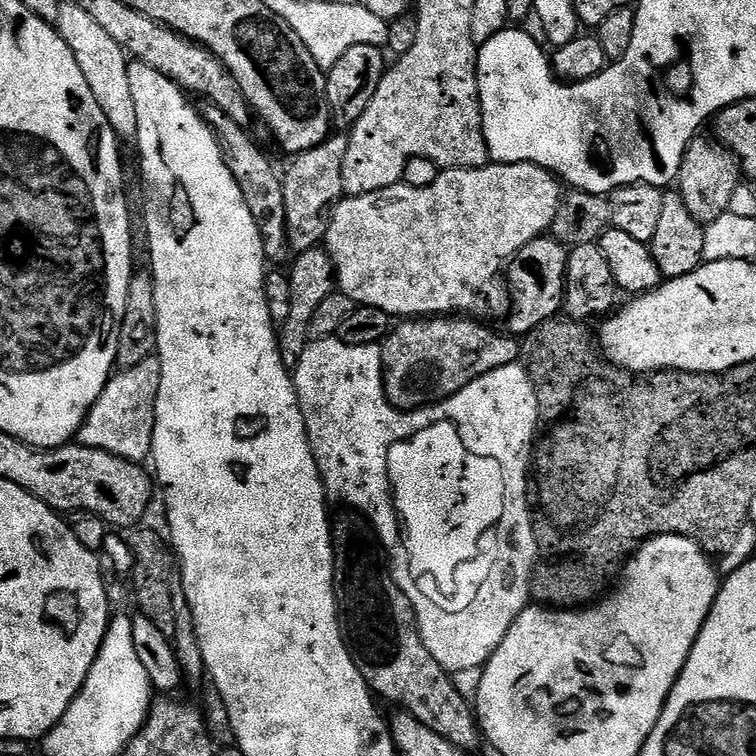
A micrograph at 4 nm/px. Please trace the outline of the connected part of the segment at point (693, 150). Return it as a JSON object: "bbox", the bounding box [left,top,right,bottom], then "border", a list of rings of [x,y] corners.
{"bbox":[678,138,741,226],"border":[[[697,138],[688,145],[680,167],[678,191],[682,202],[686,202],[686,210],[690,210],[690,214],[694,214],[698,223],[707,226],[725,216],[729,211],[728,207],[734,190],[741,184],[740,161],[724,147],[723,143],[712,138],[709,140]]]}

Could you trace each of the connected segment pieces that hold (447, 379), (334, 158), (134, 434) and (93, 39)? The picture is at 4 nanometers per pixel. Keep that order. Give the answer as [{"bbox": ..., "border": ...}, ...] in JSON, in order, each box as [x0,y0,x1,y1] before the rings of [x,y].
[{"bbox":[380,318,522,410],"border":[[[408,318],[397,323],[380,344],[384,392],[388,395],[389,404],[405,410],[437,404],[439,400],[458,394],[458,390],[482,378],[482,374],[490,374],[490,370],[517,363],[522,356],[521,341],[501,332],[487,328],[484,322],[476,318]]]},{"bbox":[282,134,348,253],"border":[[[332,134],[327,140],[314,146],[310,150],[299,153],[296,160],[285,171],[282,176],[285,192],[285,210],[286,210],[286,234],[288,242],[293,253],[305,252],[311,248],[318,248],[323,245],[324,235],[328,233],[328,221],[330,219],[330,209],[345,195],[342,186],[342,158],[346,158],[346,146],[348,145],[347,135]]]},{"bbox":[78,355,162,461],"border":[[[155,355],[146,357],[136,366],[117,371],[102,390],[98,402],[88,411],[78,433],[79,443],[85,448],[106,450],[123,460],[147,461],[154,442],[158,386],[162,386],[162,370]]]},{"bbox":[54,2,138,142],"border":[[[70,2],[61,3],[58,10],[58,22],[54,26],[61,41],[70,46],[74,54],[74,62],[82,66],[82,74],[86,78],[90,90],[94,90],[94,98],[98,98],[98,106],[102,106],[102,114],[106,114],[106,122],[115,130],[117,137],[124,142],[136,139],[138,130],[138,110],[134,110],[134,94],[130,94],[130,74],[128,53],[102,30],[95,18],[86,14],[82,6],[74,6]]]}]

